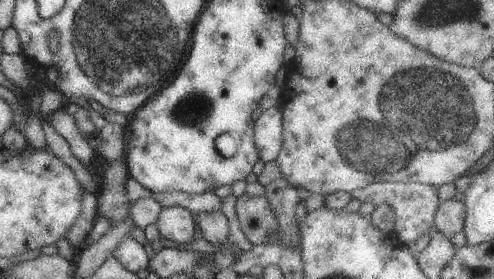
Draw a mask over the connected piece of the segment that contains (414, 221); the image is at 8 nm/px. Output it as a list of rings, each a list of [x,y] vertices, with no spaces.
[[[378,181],[352,191],[350,196],[351,200],[358,200],[361,204],[365,201],[372,201],[376,206],[388,204],[388,208],[392,208],[392,212],[395,212],[394,232],[398,234],[398,240],[407,247],[414,244],[421,235],[434,230],[434,215],[442,204],[442,200],[438,198],[438,187],[420,182]]]

